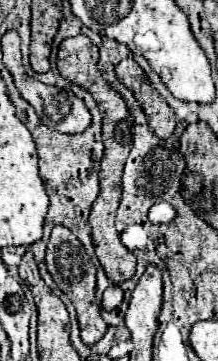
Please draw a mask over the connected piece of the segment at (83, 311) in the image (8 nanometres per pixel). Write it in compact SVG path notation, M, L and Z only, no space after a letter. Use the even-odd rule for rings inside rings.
M54 225L46 249L46 267L56 281L56 285L68 295L72 305L76 307L78 313L78 323L80 323L80 337L86 345L94 345L102 339L106 333L106 323L100 315L100 305L96 301L96 267L92 259L88 257L84 245L78 241L78 237L64 225Z

